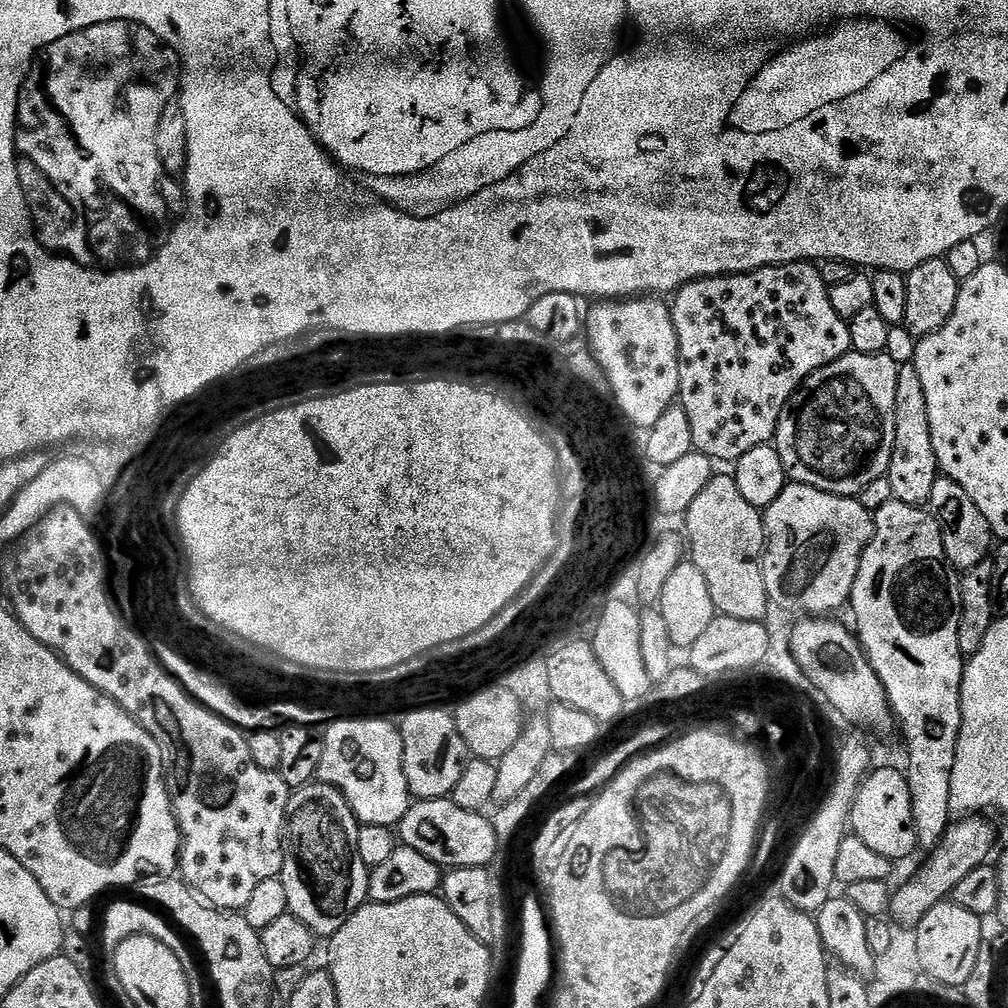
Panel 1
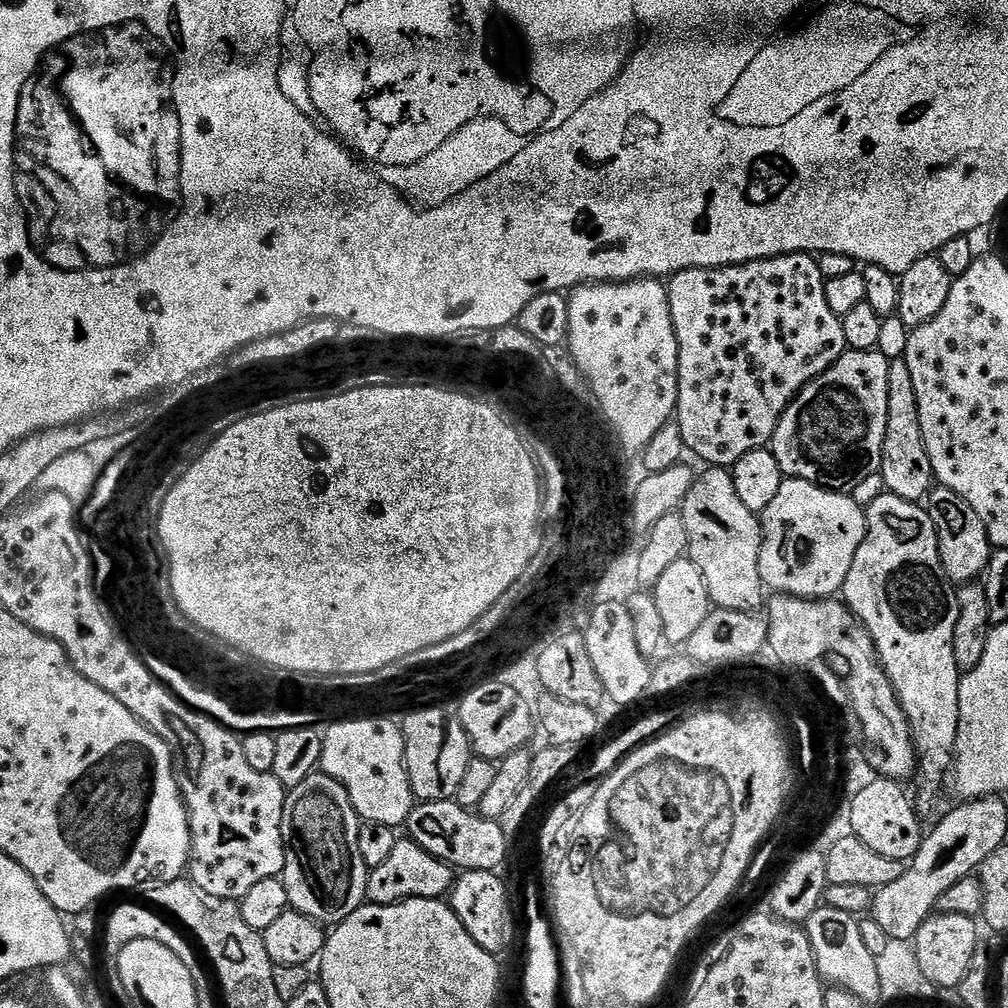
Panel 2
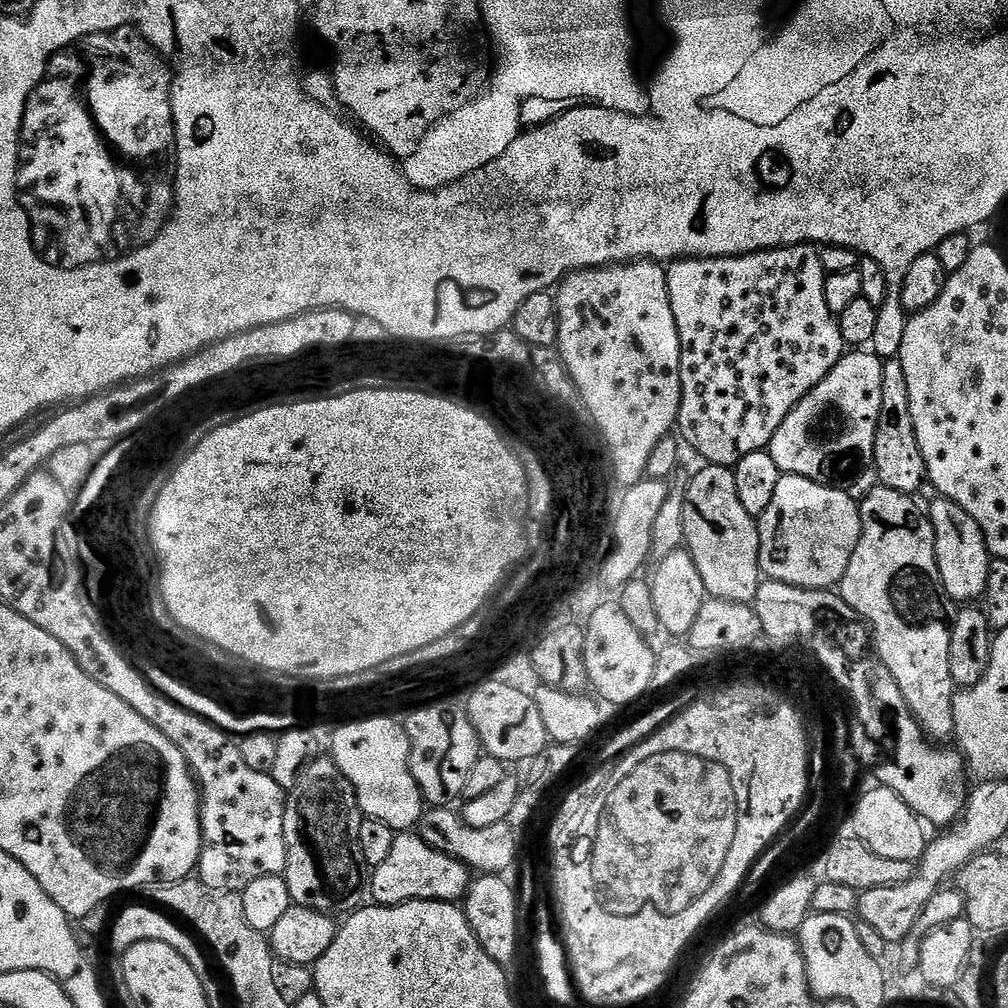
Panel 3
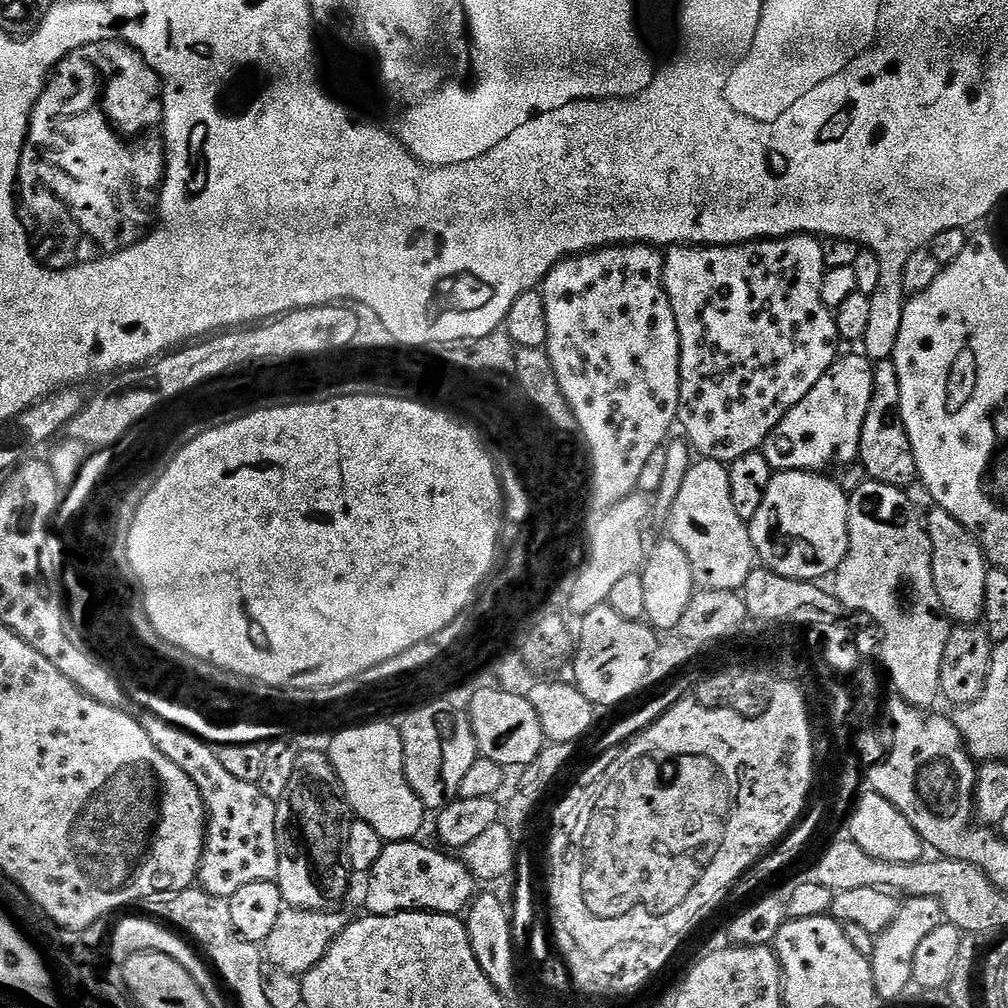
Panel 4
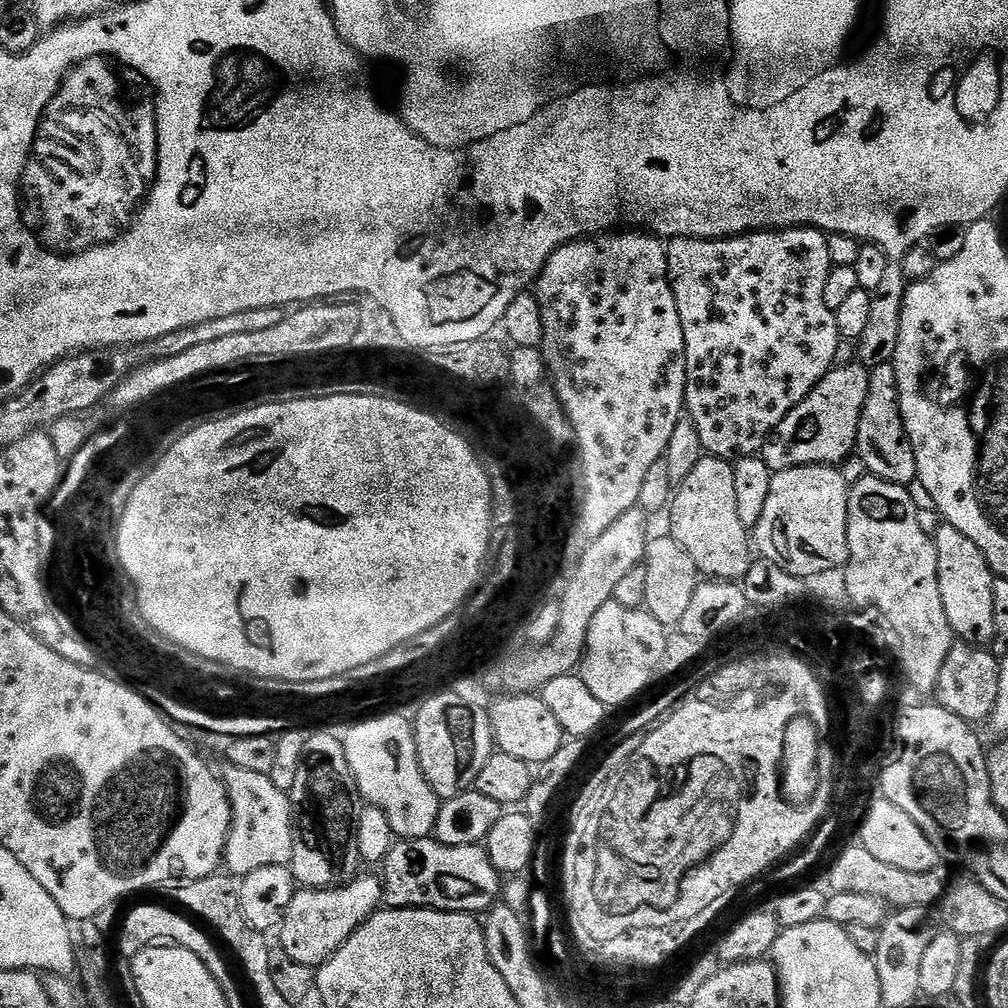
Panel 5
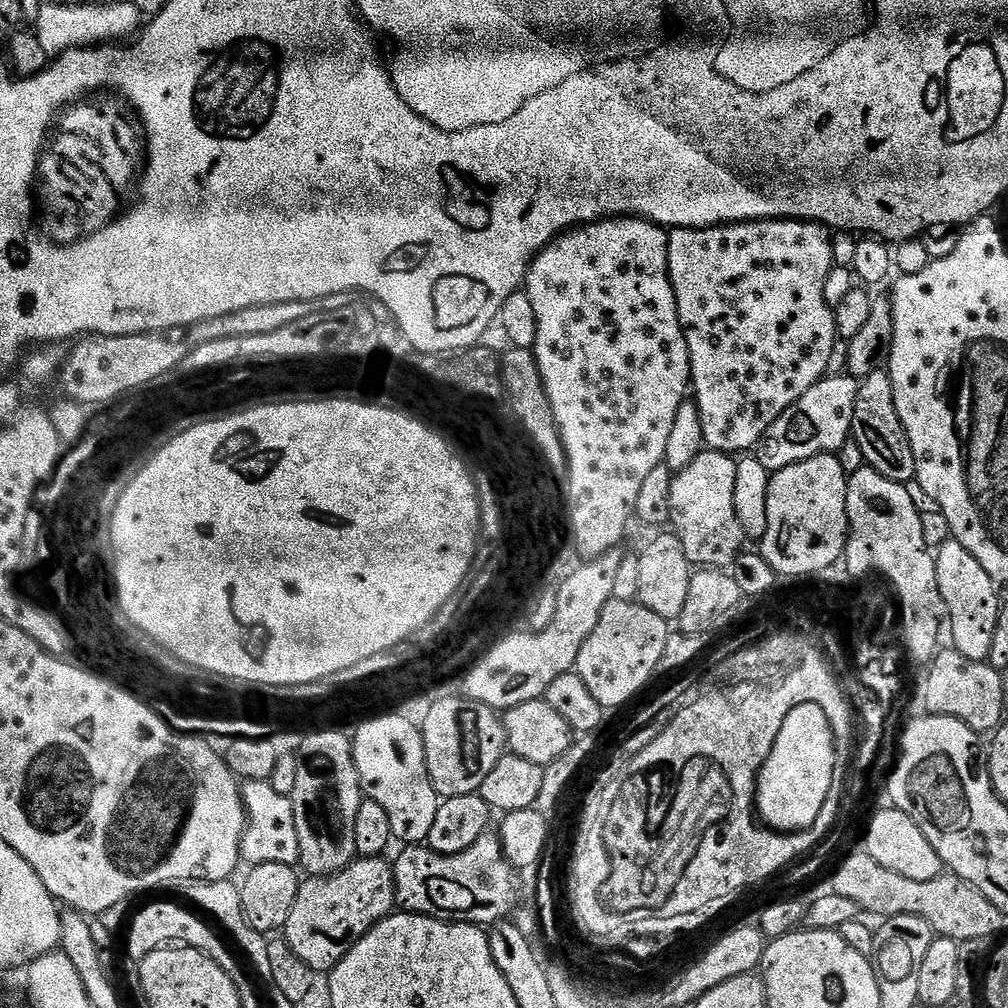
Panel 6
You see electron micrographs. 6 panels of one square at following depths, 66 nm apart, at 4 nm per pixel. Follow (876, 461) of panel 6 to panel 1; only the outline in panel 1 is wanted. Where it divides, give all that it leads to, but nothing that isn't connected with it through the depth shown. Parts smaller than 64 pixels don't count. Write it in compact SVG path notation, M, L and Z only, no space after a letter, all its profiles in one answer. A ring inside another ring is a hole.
M899 365L898 384L894 390L894 450L890 454L888 481L892 491L892 499L909 504L915 508L927 505L930 490L934 490L934 482L938 479L934 442L930 442L929 415L926 414L926 394L922 391L922 382L918 378L918 370L914 365Z

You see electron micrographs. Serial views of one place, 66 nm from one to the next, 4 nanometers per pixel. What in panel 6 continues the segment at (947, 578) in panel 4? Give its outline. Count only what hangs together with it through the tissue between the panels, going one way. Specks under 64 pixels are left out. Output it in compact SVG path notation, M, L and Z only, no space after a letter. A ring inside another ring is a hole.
M945 539L940 549L935 549L936 581L940 602L946 613L946 624L952 627L951 647L971 660L987 661L990 646L994 646L994 630L998 626L998 610L1002 592L998 585L982 570L978 558L957 540Z

